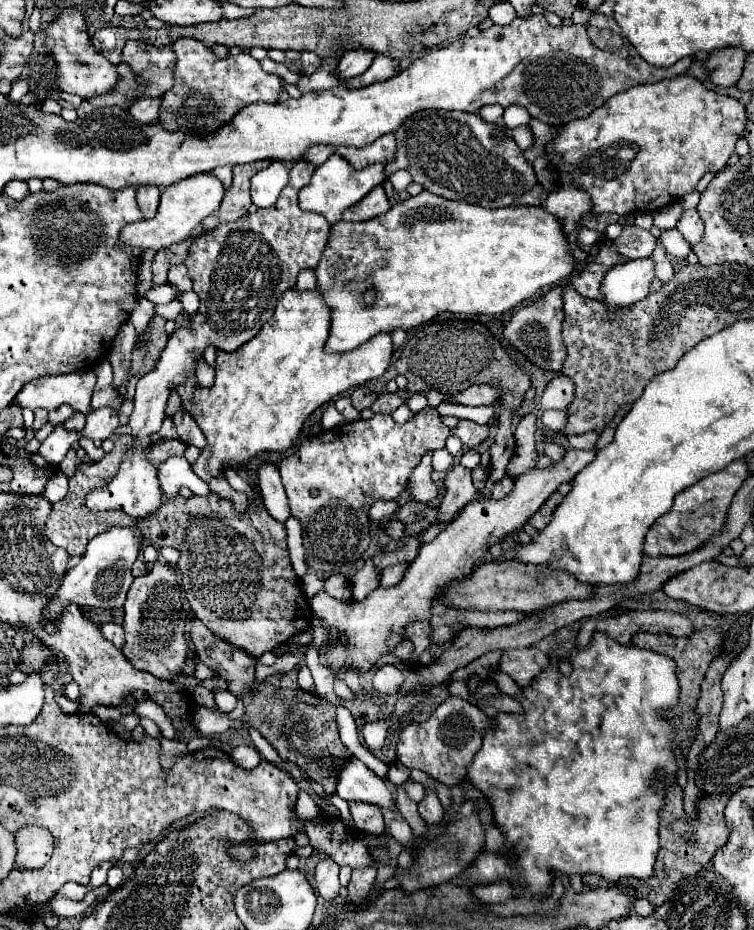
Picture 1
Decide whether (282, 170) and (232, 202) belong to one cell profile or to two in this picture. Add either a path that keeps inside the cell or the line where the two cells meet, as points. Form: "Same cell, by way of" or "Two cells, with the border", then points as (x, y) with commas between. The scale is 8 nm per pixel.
Two cells, with the border (253, 204), (250, 195), (250, 179), (259, 170), (266, 168), (270, 164), (270, 161)

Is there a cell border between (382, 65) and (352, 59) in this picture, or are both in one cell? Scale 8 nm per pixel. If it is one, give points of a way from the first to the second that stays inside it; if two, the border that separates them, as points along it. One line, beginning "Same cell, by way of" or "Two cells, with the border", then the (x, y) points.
Two cells, with the border (341, 82), (362, 74), (369, 68), (378, 54)

